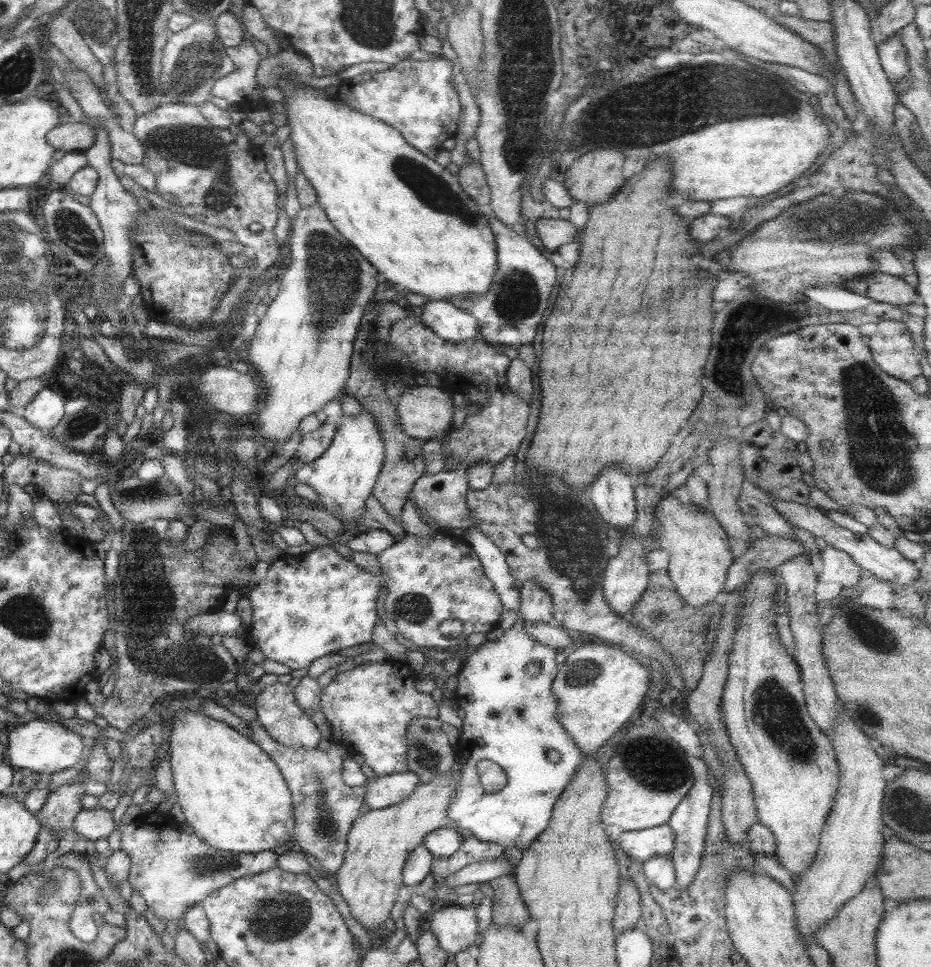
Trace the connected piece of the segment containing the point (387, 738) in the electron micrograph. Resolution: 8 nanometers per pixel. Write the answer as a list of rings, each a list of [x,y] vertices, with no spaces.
[[[385,660],[383,663],[374,662],[362,664],[356,668],[352,668],[352,670],[344,671],[342,673],[338,673],[332,683],[326,685],[321,688],[320,693],[320,710],[326,716],[326,720],[330,722],[332,736],[331,741],[338,743],[339,745],[345,746],[347,749],[353,751],[355,754],[360,755],[364,758],[364,762],[374,771],[376,777],[389,776],[394,774],[399,774],[402,772],[407,772],[407,753],[408,753],[408,744],[407,744],[407,730],[408,723],[417,719],[418,717],[428,717],[433,719],[438,719],[438,706],[436,702],[434,702],[434,698],[430,695],[430,693],[422,693],[419,692],[416,687],[414,687],[415,682],[418,679],[418,675],[412,670],[411,664],[408,661],[403,660]]]

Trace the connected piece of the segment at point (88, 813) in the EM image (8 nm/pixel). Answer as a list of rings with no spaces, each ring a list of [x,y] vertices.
[[[100,807],[95,809],[82,809],[73,819],[73,827],[76,834],[84,836],[88,840],[107,839],[115,829],[113,814]]]

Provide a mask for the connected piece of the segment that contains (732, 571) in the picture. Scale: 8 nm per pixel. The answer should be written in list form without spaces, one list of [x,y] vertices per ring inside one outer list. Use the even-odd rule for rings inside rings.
[[[769,536],[754,539],[747,552],[736,557],[728,568],[724,592],[732,592],[738,585],[746,582],[759,570],[776,569],[782,563],[791,560],[793,556],[805,554],[804,548],[796,538]]]

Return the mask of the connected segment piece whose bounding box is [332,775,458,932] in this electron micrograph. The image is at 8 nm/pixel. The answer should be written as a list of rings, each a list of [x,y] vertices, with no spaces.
[[[439,776],[427,782],[420,783],[411,796],[399,804],[377,810],[369,810],[361,814],[353,822],[347,836],[347,848],[344,862],[340,865],[332,880],[334,889],[340,892],[350,908],[352,916],[366,929],[375,930],[391,916],[392,907],[397,901],[399,891],[403,888],[402,872],[408,855],[424,842],[428,832],[438,828],[456,829],[454,821],[447,814],[448,806],[456,792],[458,779],[455,776]]]

